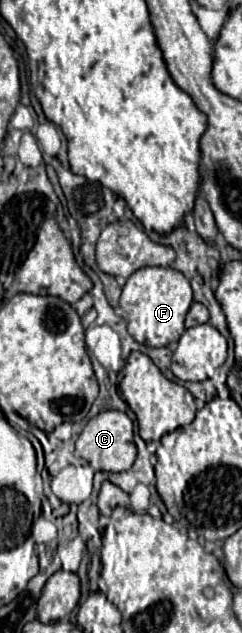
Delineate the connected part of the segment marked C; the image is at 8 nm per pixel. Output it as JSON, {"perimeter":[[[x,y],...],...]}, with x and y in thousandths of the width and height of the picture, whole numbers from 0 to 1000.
{"perimeter":[[[438,648],[413,651],[405,657],[388,657],[355,676],[339,679],[339,686],[314,695],[314,720],[364,727],[364,733],[388,742],[421,742],[421,746],[512,746],[537,742],[537,736],[562,727],[562,701],[545,698],[554,692],[554,673],[545,664],[488,648]]]}

